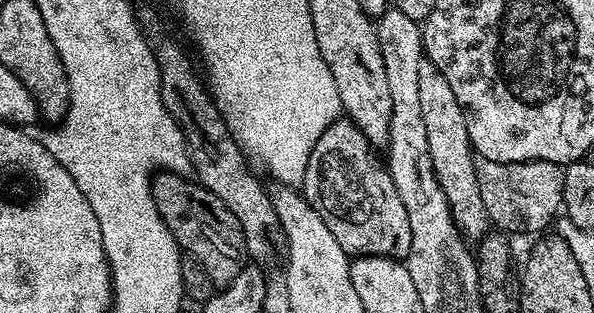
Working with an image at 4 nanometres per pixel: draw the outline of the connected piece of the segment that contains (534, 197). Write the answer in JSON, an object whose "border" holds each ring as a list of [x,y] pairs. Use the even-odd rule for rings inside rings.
{"border":[[[478,158],[476,180],[480,180],[480,200],[484,200],[487,219],[493,225],[495,222],[498,225],[495,227],[507,235],[541,235],[545,231],[542,229],[550,221],[553,223],[563,209],[562,193],[566,172],[554,162],[493,162],[487,158]]]}

